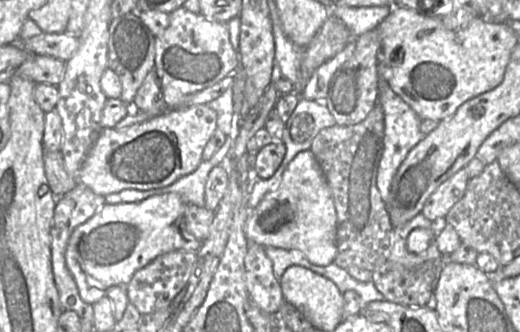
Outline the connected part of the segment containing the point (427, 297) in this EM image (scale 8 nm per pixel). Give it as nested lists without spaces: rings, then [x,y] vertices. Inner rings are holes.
[[[446,256],[408,268],[387,259],[373,272],[373,283],[385,300],[420,307],[429,306]]]

